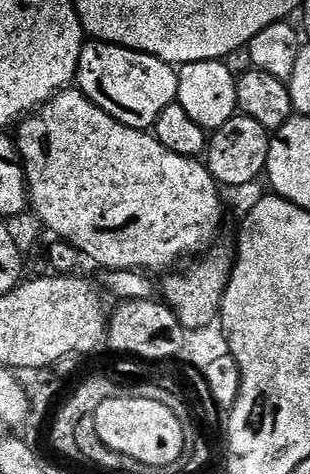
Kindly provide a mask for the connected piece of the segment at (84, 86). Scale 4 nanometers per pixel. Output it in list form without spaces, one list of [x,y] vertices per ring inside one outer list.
[[[88,39],[84,43],[81,58],[77,62],[75,80],[79,91],[84,92],[97,107],[105,110],[105,114],[117,118],[117,122],[121,122],[126,128],[154,129],[157,118],[161,118],[161,110],[165,110],[165,106],[176,103],[179,98],[177,94],[179,74],[172,65],[166,64],[156,56],[122,48],[104,40]]]

